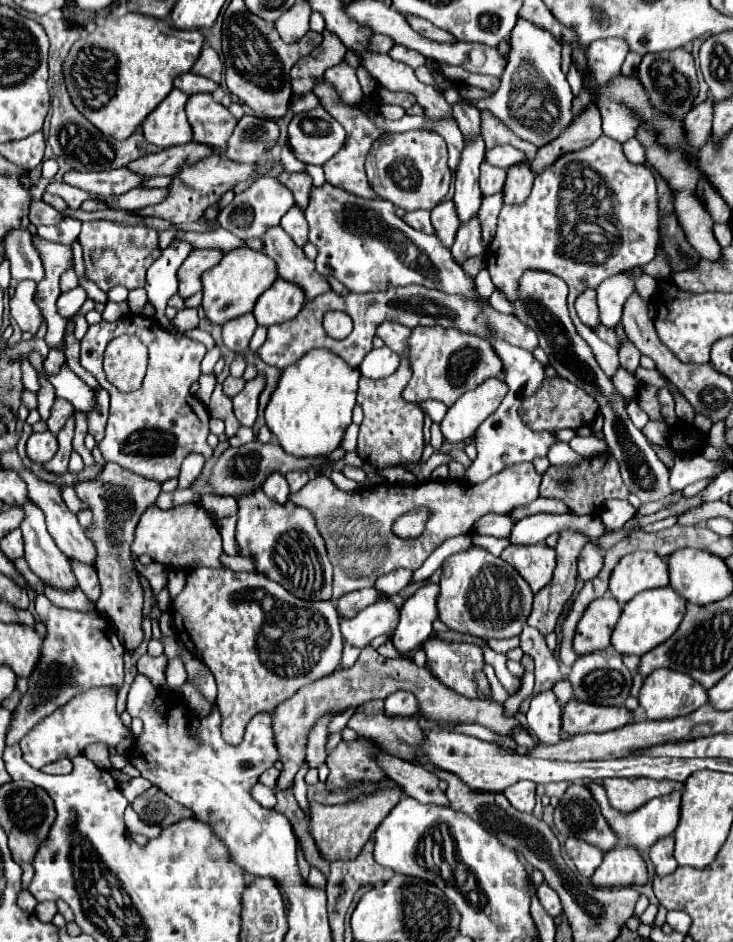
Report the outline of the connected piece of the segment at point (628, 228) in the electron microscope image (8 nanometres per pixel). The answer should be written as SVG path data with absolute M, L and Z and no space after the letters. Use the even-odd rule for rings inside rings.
M603 134L599 140L595 140L591 146L585 146L585 148L575 150L575 152L561 154L561 156L559 156L553 164L545 166L545 168L543 168L543 170L535 176L533 190L531 190L529 198L527 198L523 204L511 204L511 206L509 206L509 204L505 204L505 206L501 208L495 238L493 238L493 242L489 244L487 254L485 254L485 260L487 260L487 270L489 270L489 274L491 274L493 284L495 284L495 286L497 286L497 288L499 288L499 290L507 296L507 300L509 300L509 302L513 302L513 300L517 298L517 284L519 284L521 274L523 274L527 268L531 268L531 270L545 270L545 272L551 272L551 274L555 274L555 276L563 278L563 280L567 282L567 286L569 286L569 312L571 312L571 320L573 320L575 328L577 328L577 330L579 330L579 334L585 338L585 342L591 346L591 350L593 350L593 354L595 354L595 358L597 358L599 366L605 370L605 374L613 376L613 374L615 374L615 370L617 370L617 366L619 366L617 350L615 350L615 348L611 348L607 342L603 342L603 340L601 340L601 338L593 332L593 328L583 326L583 322L579 320L577 310L575 310L575 300L577 300L577 296L579 296L583 290L587 290L587 288L597 288L597 286L599 286L605 278L609 278L611 274L619 274L619 272L629 270L629 268L633 268L633 266L639 266L639 264L647 264L647 262L651 262L651 260L653 260L653 256L655 256L655 248L657 248L657 244L659 244L659 230L657 230L659 220L657 220L657 218L659 218L659 214L657 214L657 192L655 192L655 178L653 178L651 168L649 168L647 164L633 164L633 162L629 162L629 160L625 158L623 150L621 150L621 144L619 144L619 142L615 142L615 140L611 140L611 138ZM559 206L563 206L563 228L561 228L561 220L559 220Z

